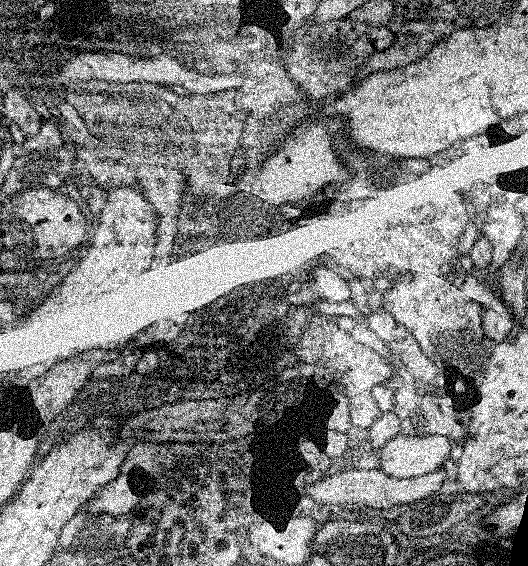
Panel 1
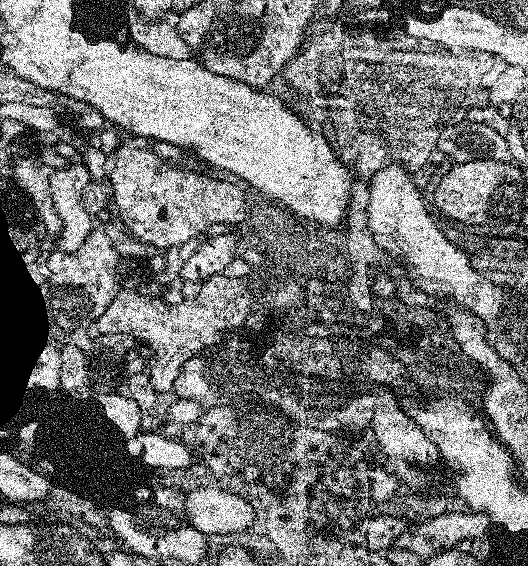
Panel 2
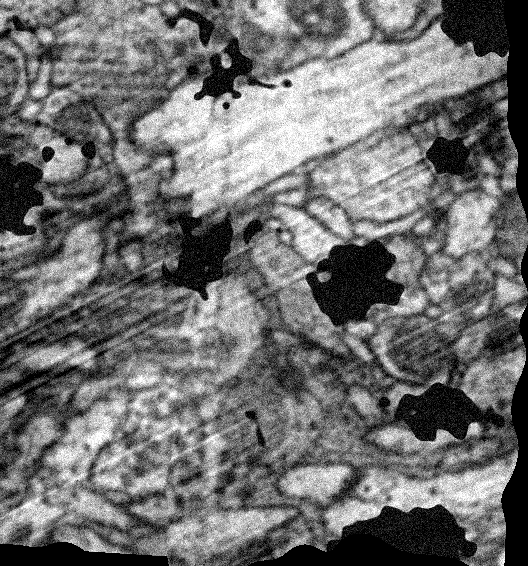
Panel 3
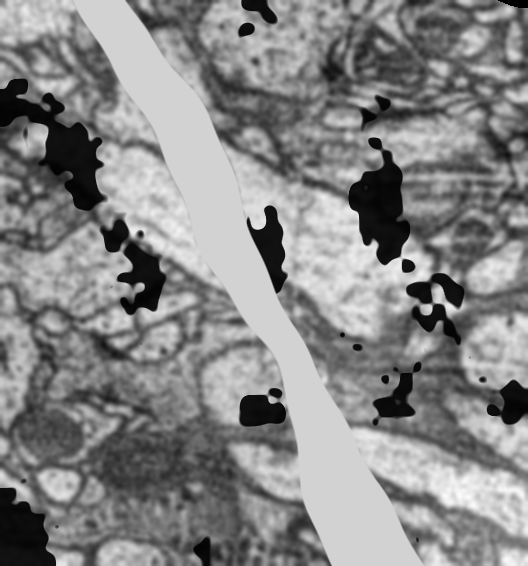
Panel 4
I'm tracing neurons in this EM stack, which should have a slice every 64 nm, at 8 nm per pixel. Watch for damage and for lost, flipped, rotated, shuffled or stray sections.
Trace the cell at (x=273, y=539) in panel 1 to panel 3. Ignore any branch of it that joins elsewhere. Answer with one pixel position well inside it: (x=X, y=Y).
(x=321, y=483)

